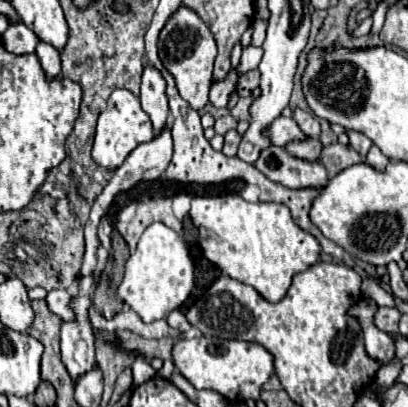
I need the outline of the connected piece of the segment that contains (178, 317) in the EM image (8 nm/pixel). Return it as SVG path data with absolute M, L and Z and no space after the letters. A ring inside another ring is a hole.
M180 309L174 310L166 320L168 320L168 324L170 324L172 328L176 328L176 330L180 330L180 332L188 332L188 330L192 328L192 326L190 326L190 322L186 320L185 314L180 312Z

